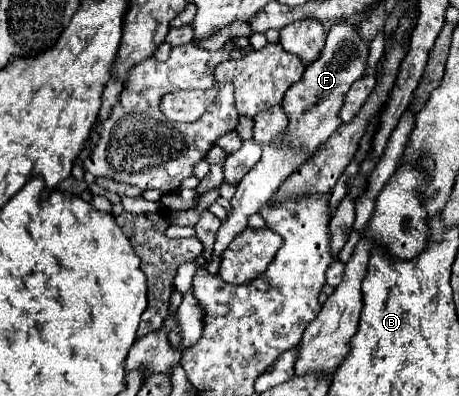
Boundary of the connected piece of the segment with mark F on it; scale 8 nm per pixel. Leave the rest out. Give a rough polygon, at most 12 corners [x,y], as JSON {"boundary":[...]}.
{"boundary":[[335,23],[283,101],[281,139],[241,179],[203,265],[341,125],[367,71],[357,25]]}

